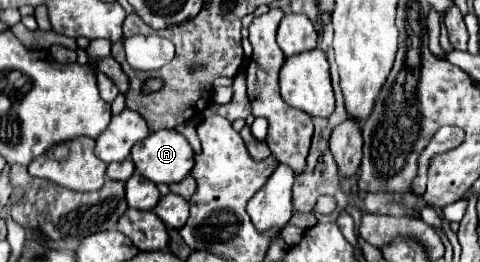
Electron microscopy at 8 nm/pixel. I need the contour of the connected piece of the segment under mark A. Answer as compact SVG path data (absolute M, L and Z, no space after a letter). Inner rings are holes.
M176 129L150 133L132 147L130 157L136 169L154 183L178 183L194 167L194 151Z

